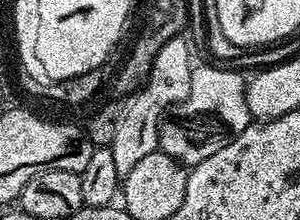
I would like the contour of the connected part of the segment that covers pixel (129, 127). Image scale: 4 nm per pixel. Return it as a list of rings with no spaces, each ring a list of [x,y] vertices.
[[[177,35],[159,49],[145,85],[140,90],[132,91],[129,99],[120,103],[119,120],[115,120],[115,140],[108,147],[122,180],[131,168],[135,168],[135,164],[139,164],[139,160],[143,160],[143,156],[151,156],[151,152],[159,149],[159,132],[167,111],[189,95],[193,60],[184,38]]]

